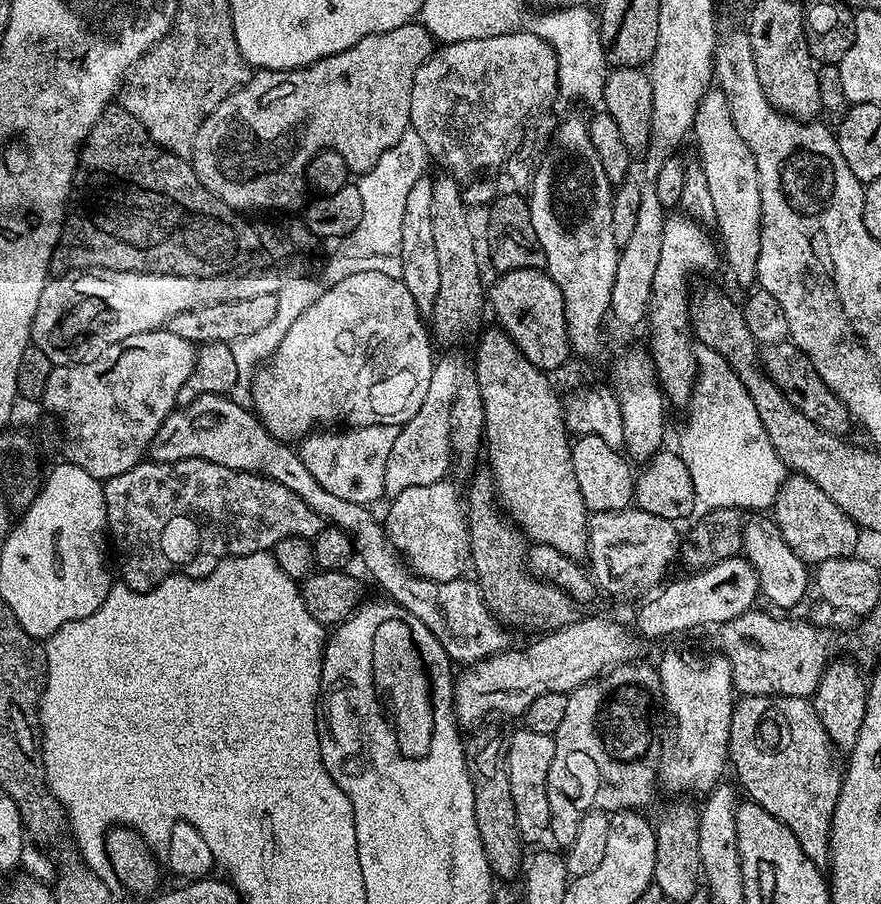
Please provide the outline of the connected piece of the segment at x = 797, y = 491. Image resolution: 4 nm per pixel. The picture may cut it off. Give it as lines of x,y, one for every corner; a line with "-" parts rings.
789,474
780,483
778,498
772,503
770,516
776,521
778,530
782,530
786,546
790,546
790,550
809,566
821,564
830,558
851,556
860,544
861,529
836,505
834,498
830,498
805,476

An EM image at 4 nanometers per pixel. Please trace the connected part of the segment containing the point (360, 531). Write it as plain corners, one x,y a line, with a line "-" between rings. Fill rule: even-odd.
204,394
202,398
196,398
194,402
185,404
183,406
177,406
173,408
171,414
166,418
166,422
162,422
162,426
158,426
158,434
154,434
154,438
150,442
150,446
147,450
147,455
151,459
157,460
158,462
178,462
179,460
189,460
190,458
202,458
206,462
214,462
215,464
221,464
227,468
232,468
235,472
255,472
262,476
267,476
268,479
278,482
282,486
286,486
286,490
294,490
294,494
298,494
298,498
302,498
302,502
306,502
306,506
310,510
314,510
314,514
318,514
324,519
331,527
340,528
342,531
348,533
353,545
355,555
358,557
360,555
360,560
364,563
364,568
373,576
374,579
380,583
380,588
385,597
391,598
395,603
403,606
403,608
408,611
408,615
418,618
418,622
422,622
422,626
426,626
430,630
430,634
434,634
434,638
438,638
438,642
446,650
449,660
455,662
460,666
474,666
480,660
485,660
487,656
494,656
499,652
505,651
509,647
508,636
506,633
505,625
501,624
499,620
493,616
492,612
488,609
488,603
484,601
483,596
480,595
480,585
476,583
475,579
472,578
461,578
458,580
451,580
445,584
438,583
437,580
427,580
424,576
415,575
411,568
408,567
407,563
402,559
401,553
397,552
395,548
392,547
391,539
387,532
384,530
384,525
379,519
375,520
372,517
373,509
371,507
359,504
358,502
350,502
346,498
338,498
337,495
330,494
327,490
324,490
322,486
314,480
312,474
306,466
303,465
303,460
300,457
299,451
295,447
292,447
289,443
283,440
277,439
276,436
272,436
268,432
268,428
261,423
259,416
253,414
247,407
244,407
232,400
231,395
225,394
223,396
218,396
216,394

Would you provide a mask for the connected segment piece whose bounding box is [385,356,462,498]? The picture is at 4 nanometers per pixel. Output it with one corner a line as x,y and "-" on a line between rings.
444,356
441,360
439,357
433,363
426,398
418,409
418,414
414,414
414,418
410,418
410,422
401,427
387,459
385,490
389,497
395,498
410,487
430,486
430,482
438,482
449,475
448,467
451,469
454,464
450,442
450,410
461,383
458,357

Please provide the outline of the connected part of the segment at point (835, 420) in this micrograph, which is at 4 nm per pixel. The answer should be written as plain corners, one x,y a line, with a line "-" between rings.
787,339
777,344
763,345
759,349
759,354
765,374
799,412
810,418
810,422
814,422
827,432
833,432
835,436
844,438
849,435
848,427
854,424
854,420
848,407
828,389
826,382
822,382
818,370
814,370
814,362
810,362
810,358
799,346
792,343
791,339

